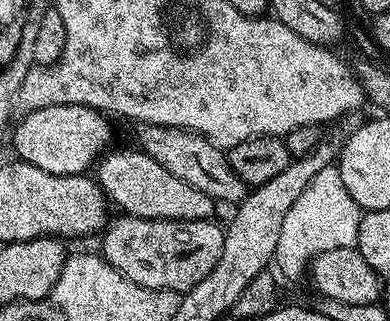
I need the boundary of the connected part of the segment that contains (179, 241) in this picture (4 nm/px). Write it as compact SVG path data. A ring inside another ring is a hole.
M122 214L111 221L101 235L102 247L100 253L106 263L116 272L128 276L136 284L153 290L171 290L179 296L187 290L196 288L212 268L216 268L216 260L220 260L220 252L224 252L224 236L226 230L217 226L217 221L204 220L152 220L151 218L137 218L131 214Z

